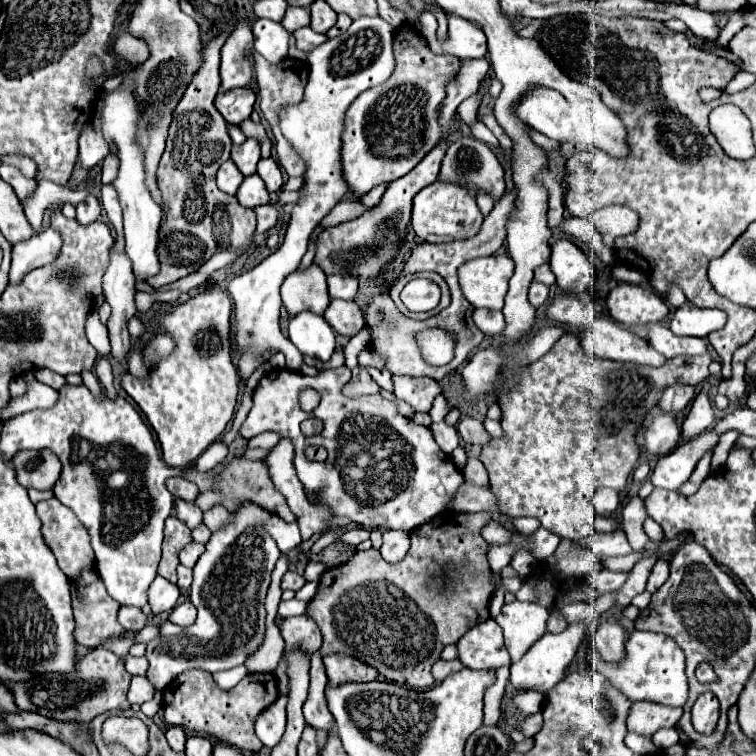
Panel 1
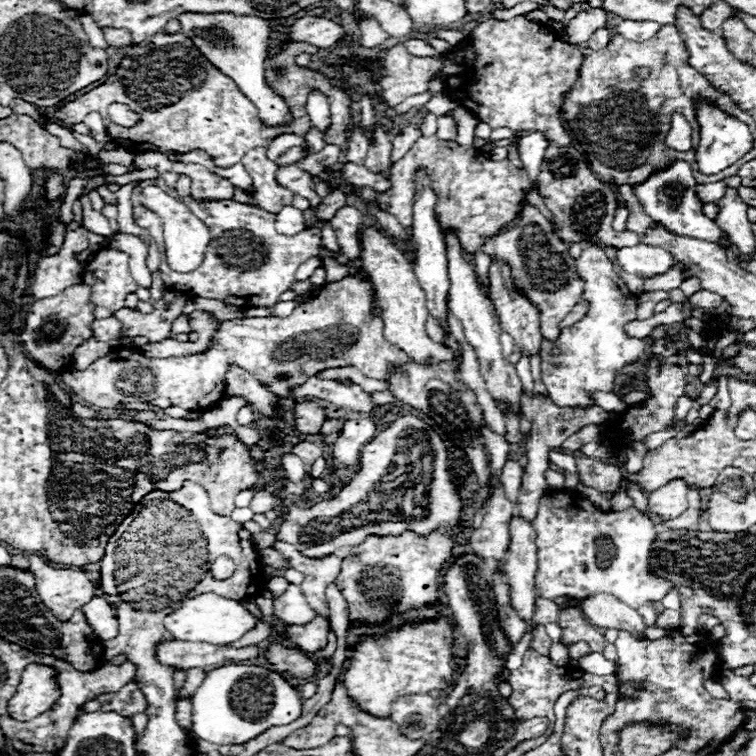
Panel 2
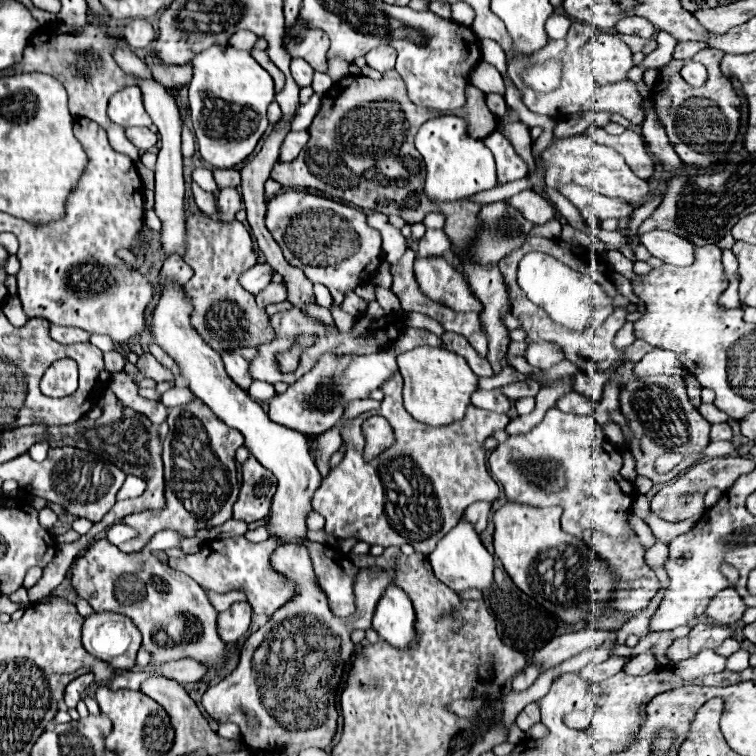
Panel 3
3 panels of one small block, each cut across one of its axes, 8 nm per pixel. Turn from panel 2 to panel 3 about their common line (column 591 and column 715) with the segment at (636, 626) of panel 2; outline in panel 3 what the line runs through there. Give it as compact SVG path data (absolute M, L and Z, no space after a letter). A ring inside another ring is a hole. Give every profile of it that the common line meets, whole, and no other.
M728 588L728 590L722 590L720 594L716 594L716 598L712 598L706 614L708 614L708 620L714 624L734 624L742 618L746 608L748 606L738 596L738 592Z

